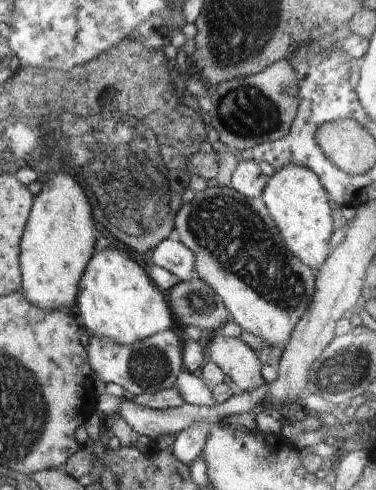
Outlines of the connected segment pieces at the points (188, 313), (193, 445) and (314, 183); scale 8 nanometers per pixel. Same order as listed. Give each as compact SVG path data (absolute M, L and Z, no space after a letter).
M196 276L190 280L180 281L165 293L174 318L186 326L198 326L202 330L218 333L221 326L230 319L222 299L203 280Z
M207 424L192 426L176 436L171 449L178 462L190 467L198 457L201 457L204 444L208 440L209 428L210 426Z
M286 164L269 177L261 199L276 224L286 248L313 271L320 269L332 252L330 238L334 232L334 220L333 204L318 176L310 168Z

